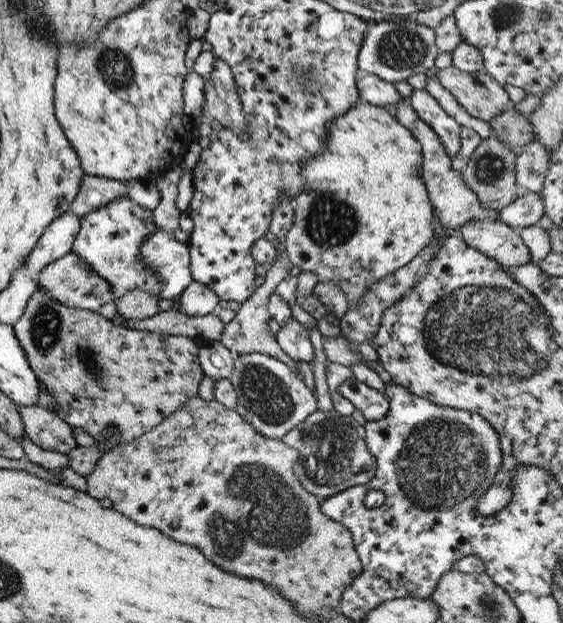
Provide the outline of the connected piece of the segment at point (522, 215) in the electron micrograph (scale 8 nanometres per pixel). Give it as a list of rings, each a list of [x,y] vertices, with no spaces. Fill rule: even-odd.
[[[520,192],[509,205],[500,209],[497,219],[518,232],[521,228],[536,224],[544,216],[540,192]]]

